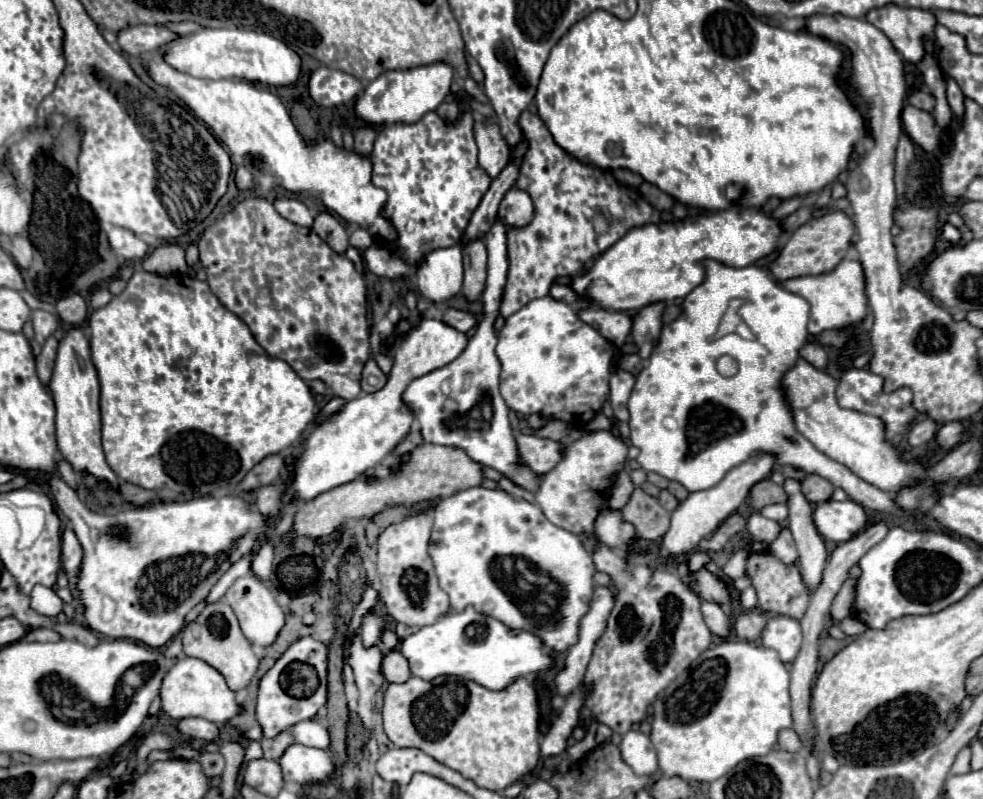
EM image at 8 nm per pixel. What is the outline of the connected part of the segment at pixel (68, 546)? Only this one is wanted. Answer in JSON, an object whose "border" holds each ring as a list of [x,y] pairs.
{"border":[[[67,525],[63,529],[63,549],[61,549],[61,561],[63,561],[63,569],[69,575],[69,589],[71,593],[77,597],[77,589],[75,589],[75,581],[77,581],[77,571],[83,559],[83,549],[73,533],[73,529]]]}

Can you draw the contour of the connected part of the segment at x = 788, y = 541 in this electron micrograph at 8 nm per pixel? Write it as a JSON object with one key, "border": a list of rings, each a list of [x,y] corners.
{"border":[[[787,527],[781,529],[779,537],[771,543],[769,551],[771,551],[779,561],[783,561],[783,563],[787,563],[787,565],[797,563],[797,547],[795,547],[795,541],[793,541],[793,537],[791,537],[791,533],[789,533]]]}

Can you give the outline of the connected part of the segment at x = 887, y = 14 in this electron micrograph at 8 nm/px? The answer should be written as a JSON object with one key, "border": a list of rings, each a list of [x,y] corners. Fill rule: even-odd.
{"border":[[[887,5],[881,9],[871,9],[865,17],[871,25],[881,29],[893,47],[911,63],[919,63],[925,55],[923,41],[935,39],[935,17],[925,9],[903,9],[897,5]]]}

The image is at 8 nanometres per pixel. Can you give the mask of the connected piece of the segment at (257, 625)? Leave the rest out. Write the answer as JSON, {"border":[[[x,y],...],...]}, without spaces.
{"border":[[[247,575],[247,577],[239,577],[225,593],[225,601],[233,607],[241,631],[243,635],[257,647],[269,647],[275,643],[279,631],[285,625],[285,611],[279,607],[279,603],[275,601],[275,597],[271,595],[271,591],[265,587],[265,583],[255,577],[255,575]]]}

